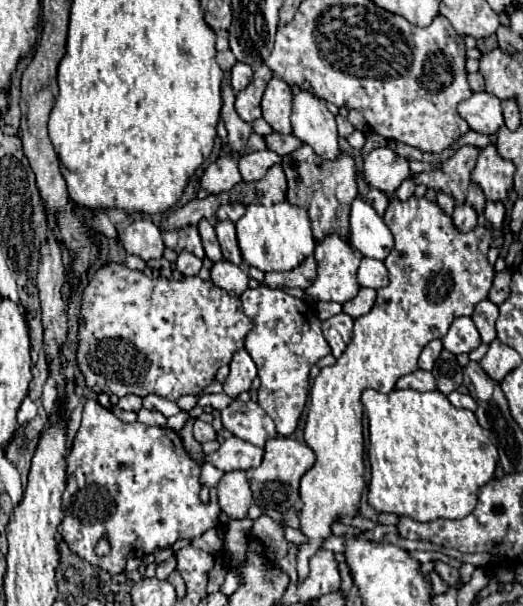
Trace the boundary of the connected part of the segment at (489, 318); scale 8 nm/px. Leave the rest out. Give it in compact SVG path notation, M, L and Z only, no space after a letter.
M481 301L477 307L475 307L475 313L473 313L473 321L477 325L477 331L481 335L481 341L485 345L489 345L493 339L495 339L495 319L499 317L499 309L497 305L493 305L491 301Z

